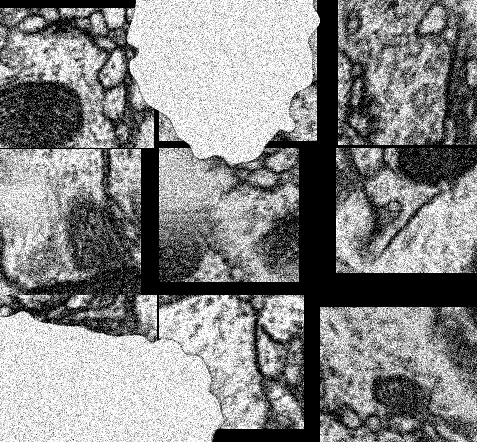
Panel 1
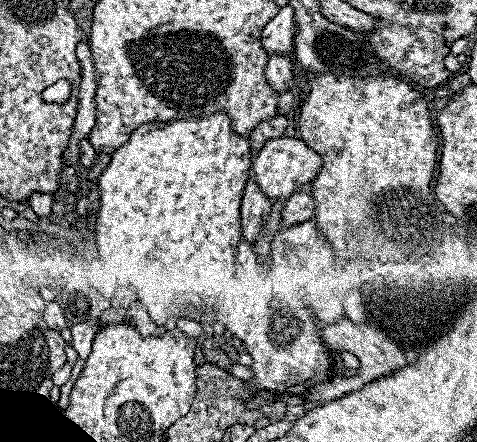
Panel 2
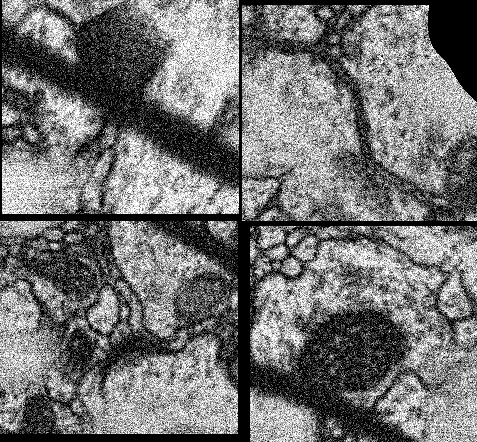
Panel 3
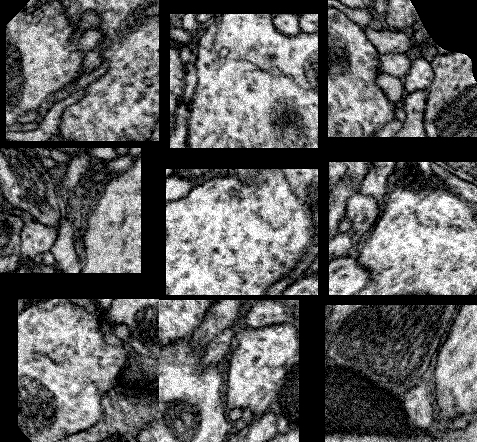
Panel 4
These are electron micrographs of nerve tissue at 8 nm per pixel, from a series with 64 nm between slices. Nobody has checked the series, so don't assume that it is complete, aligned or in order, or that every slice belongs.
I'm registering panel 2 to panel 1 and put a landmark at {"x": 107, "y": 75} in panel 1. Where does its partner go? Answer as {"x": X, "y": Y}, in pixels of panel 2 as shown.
{"x": 272, "y": 33}

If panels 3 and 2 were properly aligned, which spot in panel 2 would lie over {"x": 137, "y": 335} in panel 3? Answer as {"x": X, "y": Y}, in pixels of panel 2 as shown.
{"x": 132, "y": 302}

